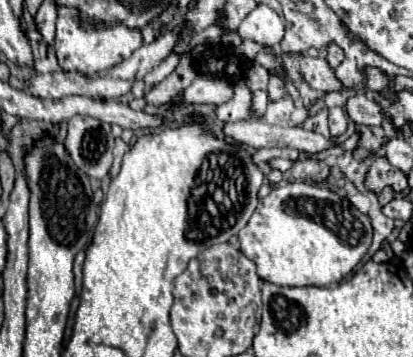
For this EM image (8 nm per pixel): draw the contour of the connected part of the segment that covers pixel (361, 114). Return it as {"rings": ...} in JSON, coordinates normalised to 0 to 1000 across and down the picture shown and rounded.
{"rings":[[[867,266],[847,272],[843,311],[867,350],[920,350],[925,339],[920,305],[910,305],[910,289],[896,283],[891,272],[867,272]]]}

